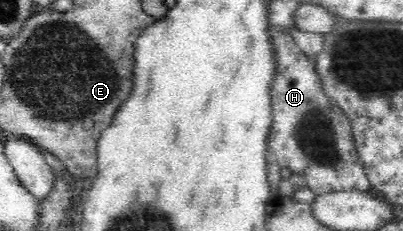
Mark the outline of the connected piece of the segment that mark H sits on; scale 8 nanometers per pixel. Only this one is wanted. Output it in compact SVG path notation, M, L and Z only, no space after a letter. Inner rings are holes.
M281 27L270 28L271 40L276 50L275 84L272 94L272 127L269 133L268 152L279 166L288 166L293 173L305 177L306 186L316 195L339 191L371 191L371 183L364 171L351 132L351 123L347 115L341 114L339 107L331 104L325 95L316 71L316 62L311 62L299 49L293 36L284 33Z

